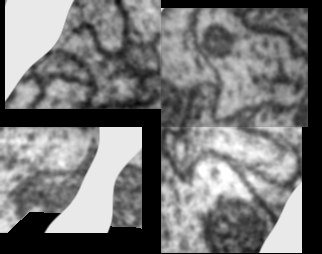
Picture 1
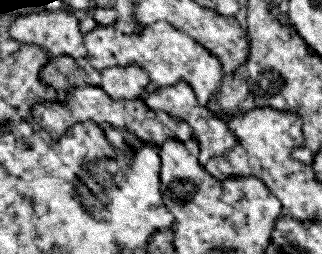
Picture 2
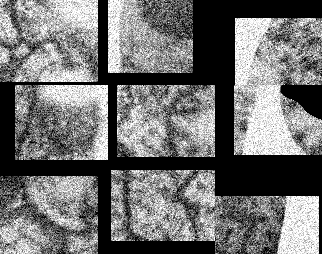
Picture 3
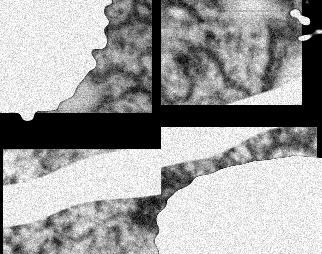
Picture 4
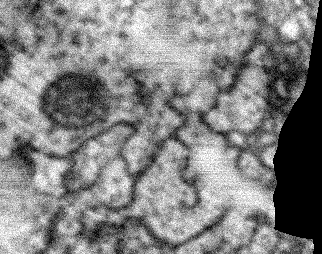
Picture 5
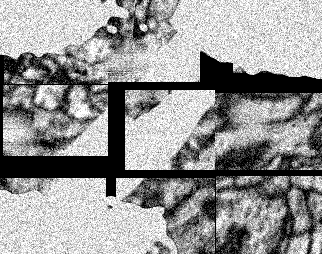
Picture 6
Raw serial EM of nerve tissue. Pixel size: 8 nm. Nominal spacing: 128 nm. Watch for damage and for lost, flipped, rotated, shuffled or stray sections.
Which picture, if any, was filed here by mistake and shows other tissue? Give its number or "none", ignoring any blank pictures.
6

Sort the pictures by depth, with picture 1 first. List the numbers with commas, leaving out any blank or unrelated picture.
1, 2, 5, 3, 4

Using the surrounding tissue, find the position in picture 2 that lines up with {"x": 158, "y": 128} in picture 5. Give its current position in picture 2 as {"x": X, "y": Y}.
{"x": 97, "y": 115}

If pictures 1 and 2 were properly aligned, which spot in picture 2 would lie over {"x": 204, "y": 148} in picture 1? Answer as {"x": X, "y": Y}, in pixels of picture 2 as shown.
{"x": 80, "y": 105}

